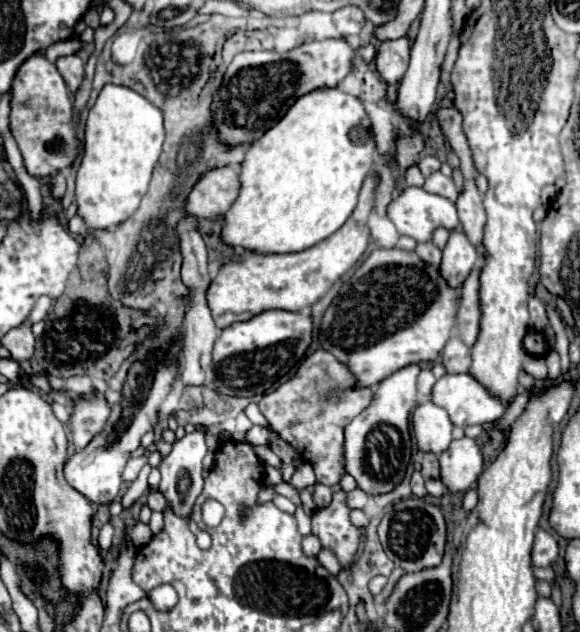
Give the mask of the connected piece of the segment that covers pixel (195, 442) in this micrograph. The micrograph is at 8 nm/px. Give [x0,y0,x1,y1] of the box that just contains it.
[159,432,207,520]

